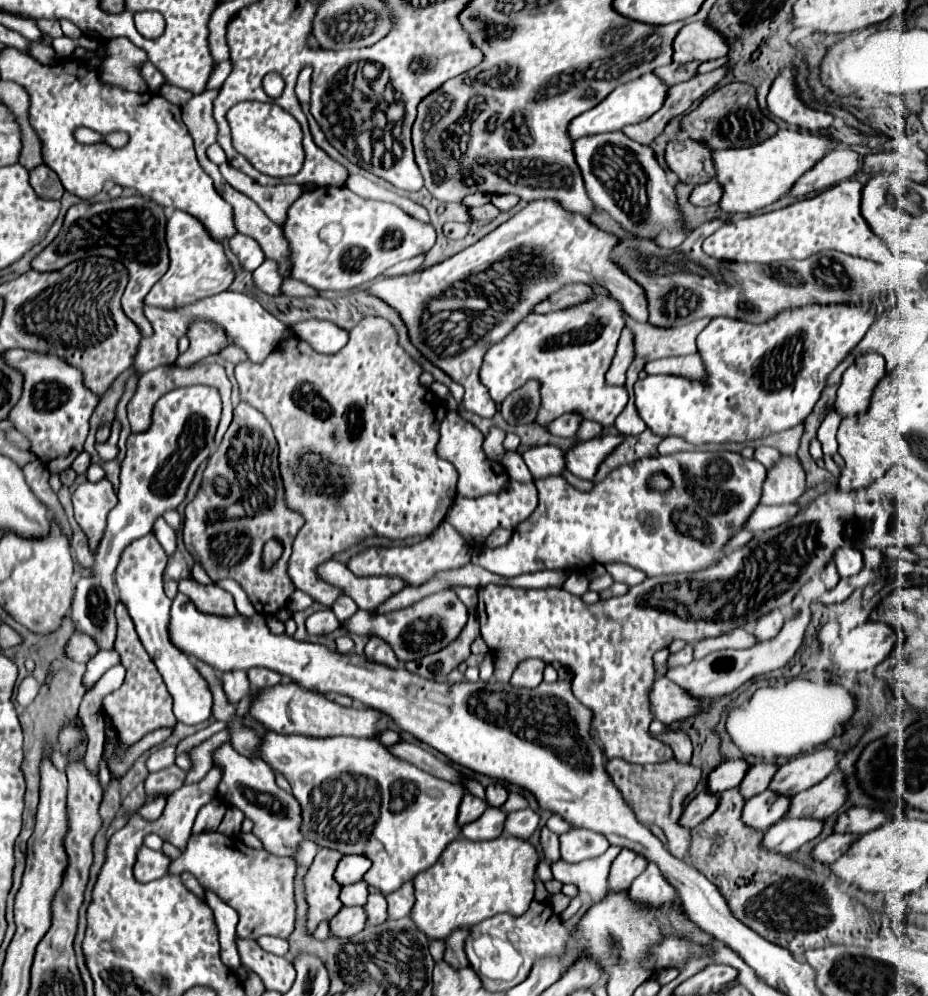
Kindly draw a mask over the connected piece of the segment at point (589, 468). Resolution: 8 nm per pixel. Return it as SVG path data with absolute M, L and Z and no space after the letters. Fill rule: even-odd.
M608 434L602 438L580 442L578 446L566 452L566 468L578 478L592 480L604 458L612 454L622 442L624 438L618 434Z

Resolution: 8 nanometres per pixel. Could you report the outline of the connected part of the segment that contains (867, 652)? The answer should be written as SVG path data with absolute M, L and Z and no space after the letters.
M866 622L842 638L840 646L834 650L834 660L840 670L862 672L886 660L904 640L902 628L884 622Z

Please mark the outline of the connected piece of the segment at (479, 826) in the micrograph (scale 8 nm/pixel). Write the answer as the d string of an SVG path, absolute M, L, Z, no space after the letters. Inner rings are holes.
M488 808L486 814L482 814L476 822L462 826L462 836L468 840L492 840L502 836L504 822L506 822L506 810L504 808Z

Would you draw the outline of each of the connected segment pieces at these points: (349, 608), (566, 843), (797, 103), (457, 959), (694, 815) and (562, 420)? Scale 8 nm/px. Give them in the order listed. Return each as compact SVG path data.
M346 595L340 596L332 605L332 611L340 622L350 618L357 610L356 603Z
M572 828L570 832L560 836L560 852L566 862L582 862L590 858L598 858L608 850L608 840L592 830Z
M786 68L786 70L782 70L782 74L778 74L778 78L774 80L770 94L768 94L770 112L776 114L778 118L786 120L788 124L796 124L810 132L830 128L832 114L808 108L798 96L794 78L796 78L796 72L792 68Z
M454 930L454 934L450 934L450 938L446 938L444 960L456 970L468 966L468 958L464 954L464 940L468 938L468 934L470 934L470 930Z
M708 790L698 794L684 810L682 818L680 818L680 824L684 828L694 828L698 826L700 822L704 822L718 806L718 794L710 794Z
M564 414L564 416L548 422L548 432L552 436L560 436L560 438L574 438L580 422L582 422L582 416L578 416L578 414Z

